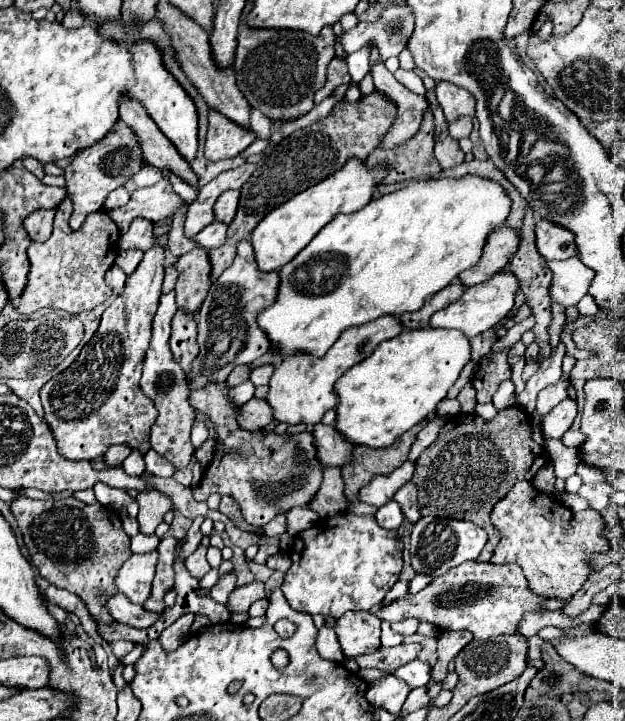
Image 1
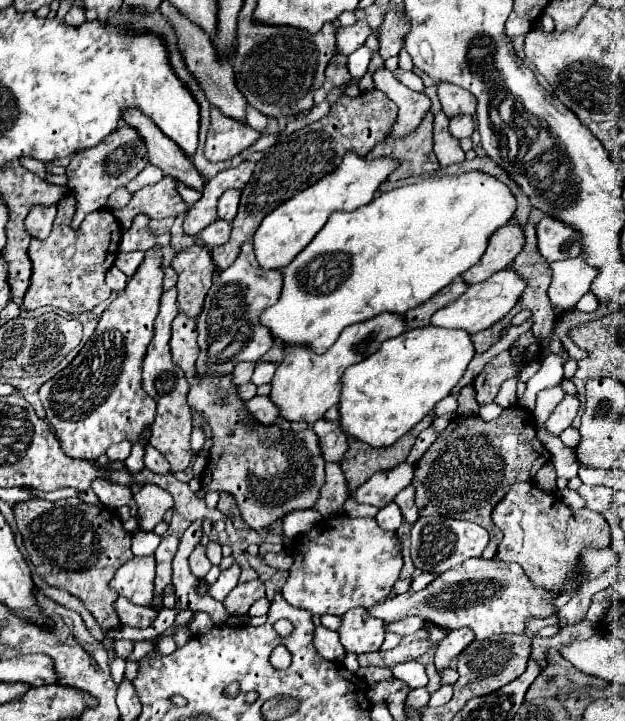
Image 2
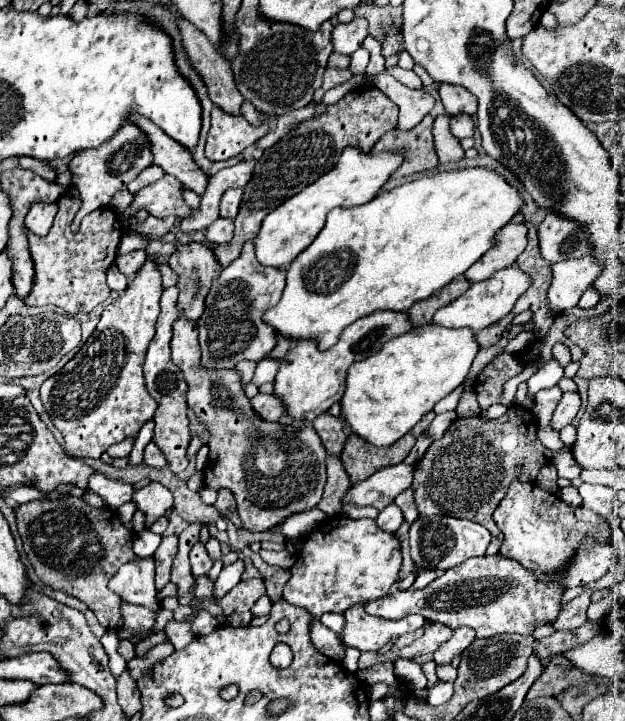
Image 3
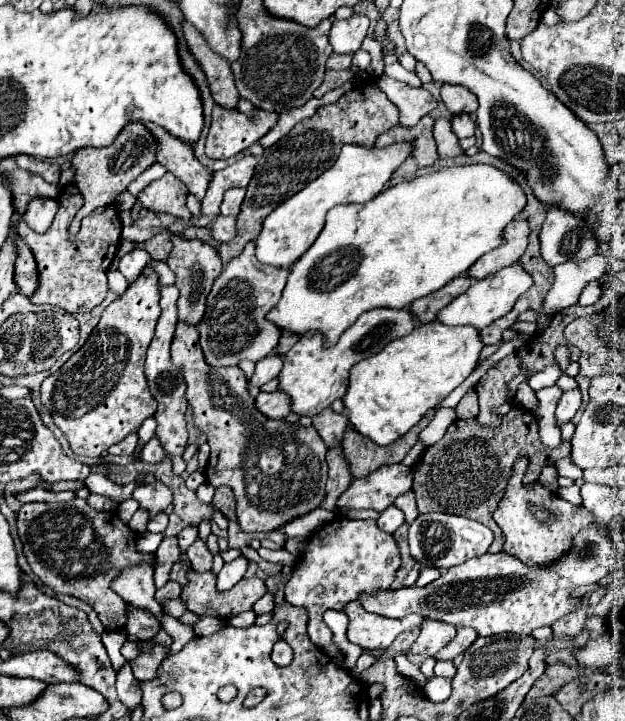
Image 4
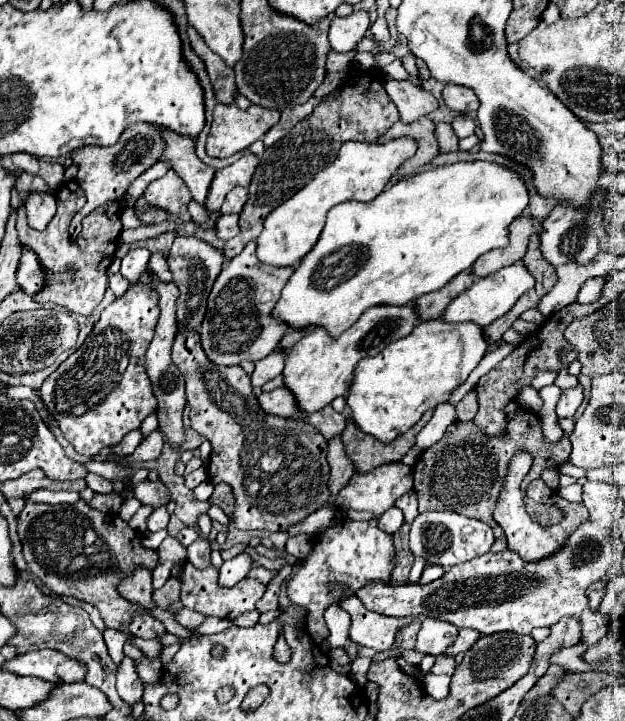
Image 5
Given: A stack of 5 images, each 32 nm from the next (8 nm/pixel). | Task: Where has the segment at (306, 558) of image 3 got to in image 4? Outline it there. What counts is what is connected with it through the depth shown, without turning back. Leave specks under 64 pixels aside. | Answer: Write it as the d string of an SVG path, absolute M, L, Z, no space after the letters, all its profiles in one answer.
M340 516L310 538L306 552L298 558L298 564L286 582L286 600L308 610L310 640L328 656L336 656L338 648L330 644L332 632L324 624L322 614L330 608L342 610L344 604L356 600L360 592L372 594L378 588L390 588L398 566L400 552L394 536L382 532L376 526L376 520L348 520L346 516Z

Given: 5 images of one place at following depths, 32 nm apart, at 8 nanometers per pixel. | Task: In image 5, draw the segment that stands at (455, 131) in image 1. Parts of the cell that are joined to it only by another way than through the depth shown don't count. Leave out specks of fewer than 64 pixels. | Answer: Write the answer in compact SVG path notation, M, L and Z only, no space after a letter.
M456 116L454 122L452 122L452 128L458 134L458 138L472 136L474 134L474 120L468 118L468 116Z

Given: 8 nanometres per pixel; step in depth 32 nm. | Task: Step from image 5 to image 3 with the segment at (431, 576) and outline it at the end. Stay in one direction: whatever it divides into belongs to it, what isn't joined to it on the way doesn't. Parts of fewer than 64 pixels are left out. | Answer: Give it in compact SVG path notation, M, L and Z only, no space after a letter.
M420 568L420 570L418 570L418 576L416 576L416 582L414 582L414 588L424 588L428 582L436 580L436 576L438 576L438 570Z

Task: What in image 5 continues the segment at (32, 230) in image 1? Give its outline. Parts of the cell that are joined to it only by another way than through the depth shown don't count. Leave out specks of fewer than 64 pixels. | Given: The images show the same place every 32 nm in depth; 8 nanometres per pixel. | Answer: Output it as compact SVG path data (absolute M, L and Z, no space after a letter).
M32 192L26 200L28 224L36 230L44 230L48 220L52 220L56 212L56 196L50 192Z

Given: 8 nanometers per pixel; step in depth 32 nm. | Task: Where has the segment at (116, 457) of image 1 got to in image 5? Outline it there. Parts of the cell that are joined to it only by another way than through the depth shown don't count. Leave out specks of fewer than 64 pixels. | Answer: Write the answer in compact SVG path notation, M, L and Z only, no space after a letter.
M138 428L138 430L132 430L120 444L116 444L116 446L112 448L112 452L116 452L116 454L132 454L134 448L136 448L140 442L142 442L142 432L140 432L140 428Z

